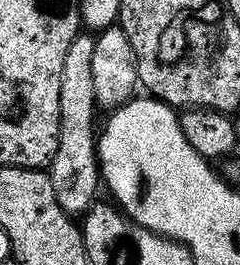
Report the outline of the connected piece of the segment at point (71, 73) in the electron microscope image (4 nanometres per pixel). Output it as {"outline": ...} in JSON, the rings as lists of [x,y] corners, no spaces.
{"outline":[[[79,31],[68,46],[64,67],[60,69],[60,130],[58,149],[50,159],[48,171],[56,202],[72,218],[81,217],[95,203],[100,188],[100,165],[96,147],[96,124],[94,112],[96,101],[92,90],[92,54],[96,51],[94,36],[89,31]]]}

